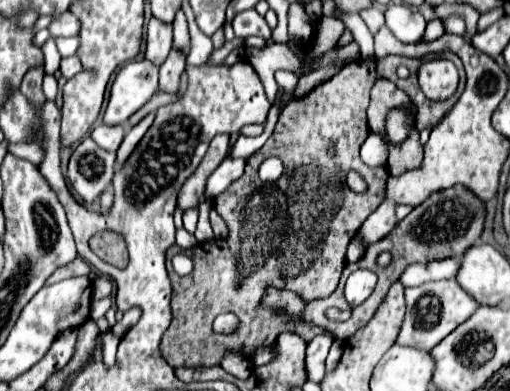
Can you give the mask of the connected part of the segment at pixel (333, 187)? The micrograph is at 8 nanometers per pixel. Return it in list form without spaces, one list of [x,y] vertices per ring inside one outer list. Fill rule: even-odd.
[[[387,55],[383,59],[377,59],[377,57],[359,59],[359,61],[345,65],[341,73],[331,77],[325,85],[313,89],[303,101],[291,101],[283,109],[273,135],[267,139],[267,143],[259,151],[255,151],[247,159],[245,173],[225,193],[215,197],[215,211],[219,211],[219,215],[229,225],[227,239],[217,239],[215,241],[217,247],[211,247],[211,241],[205,241],[189,249],[187,257],[193,259],[193,271],[185,277],[177,275],[171,267],[171,259],[173,255],[177,255],[177,245],[173,245],[167,251],[167,271],[169,271],[171,287],[173,287],[173,299],[171,299],[173,321],[163,335],[161,351],[171,367],[199,367],[199,365],[211,367],[219,363],[221,355],[227,349],[233,349],[245,357],[255,347],[259,347],[255,345],[255,279],[283,279],[285,285],[289,285],[291,289],[301,285],[295,279],[321,279],[321,297],[327,297],[335,291],[341,271],[345,267],[345,251],[347,251],[351,237],[355,235],[359,225],[385,199],[385,183],[389,177],[387,171],[369,167],[359,157],[359,149],[369,135],[365,113],[367,113],[369,91],[373,83],[377,81],[377,77],[385,77],[397,83],[397,87],[403,89],[411,97],[413,105],[417,107],[417,125],[421,123],[423,129],[431,129],[431,125],[435,125],[439,117],[443,117],[443,113],[451,109],[451,105],[457,101],[457,95],[445,101],[427,99],[417,85],[417,77],[415,77],[417,67],[419,67],[417,59],[407,59],[407,57],[397,57],[397,55]],[[397,65],[407,65],[411,75],[407,79],[399,79],[395,73]],[[267,157],[279,157],[283,159],[283,165],[285,165],[283,175],[275,183],[263,183],[257,177],[257,169],[261,161]],[[347,171],[357,171],[365,179],[367,183],[365,193],[353,193],[347,187],[345,183]],[[243,263],[255,263],[255,269],[249,275],[243,275]],[[221,313],[235,313],[239,317],[239,327],[229,335],[215,333],[211,327],[213,319]]]

